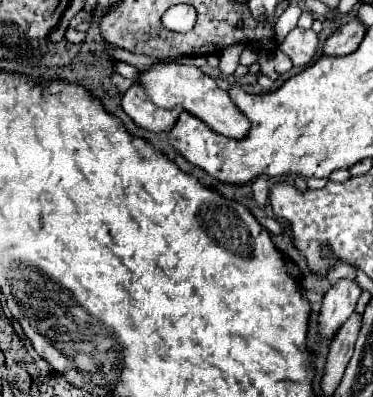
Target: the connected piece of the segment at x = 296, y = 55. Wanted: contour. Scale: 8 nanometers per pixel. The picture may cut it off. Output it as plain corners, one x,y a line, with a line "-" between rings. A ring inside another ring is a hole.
293,28
287,38
279,44
279,50
285,52
293,66
307,66
313,58
313,54
317,52
317,46
319,46
319,40
317,40
317,34
313,30
303,30
303,28

